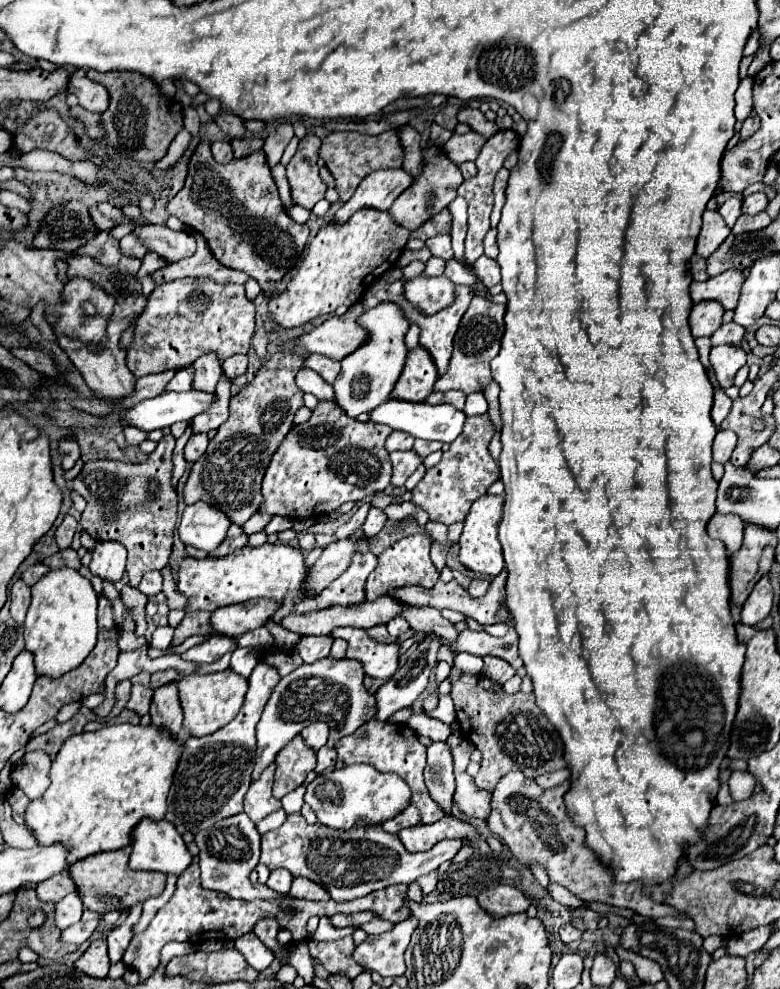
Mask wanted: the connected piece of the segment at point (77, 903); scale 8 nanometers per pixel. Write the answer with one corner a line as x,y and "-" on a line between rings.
74,892
74,894
68,894
66,898
62,898
58,904
56,904
56,912
54,912
54,920
56,920
56,926
60,930
80,922
82,918
82,912
84,912
84,906
82,906
82,900
80,896

